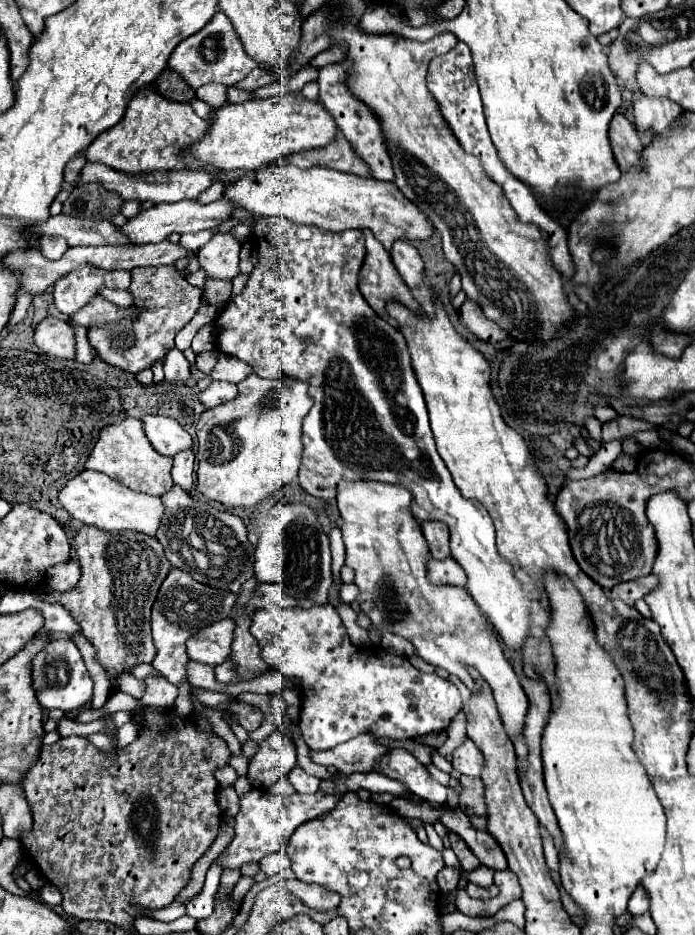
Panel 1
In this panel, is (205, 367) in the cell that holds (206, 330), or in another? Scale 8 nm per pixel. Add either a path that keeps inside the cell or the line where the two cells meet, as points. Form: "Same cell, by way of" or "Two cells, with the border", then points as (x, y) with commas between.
Two cells, with the border (196, 355), (199, 355), (199, 353), (202, 352), (217, 351)

